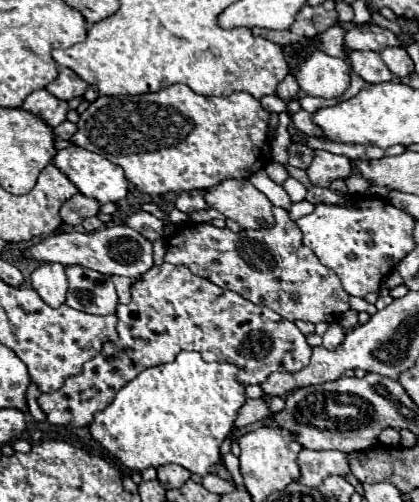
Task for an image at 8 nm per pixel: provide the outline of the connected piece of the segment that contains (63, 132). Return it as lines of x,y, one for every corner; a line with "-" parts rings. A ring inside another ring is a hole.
66,120
64,123
54,128
53,135
58,140
69,140
76,131
77,125

